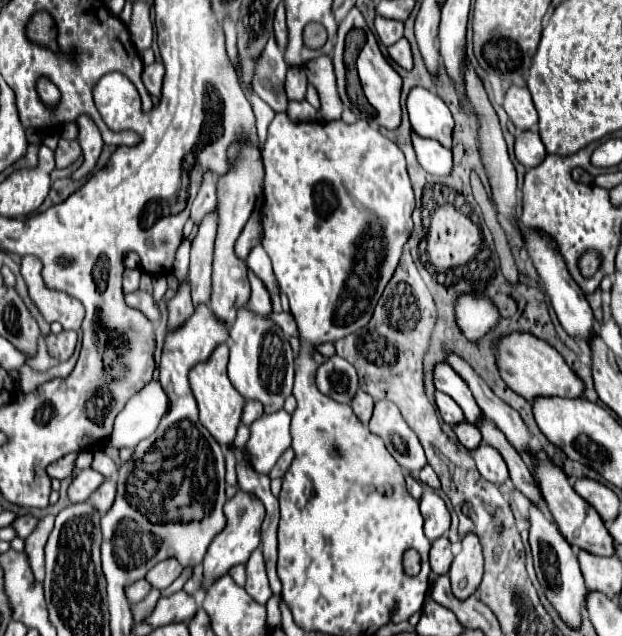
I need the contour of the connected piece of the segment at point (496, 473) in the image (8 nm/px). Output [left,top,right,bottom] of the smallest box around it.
[473,444,509,484]

